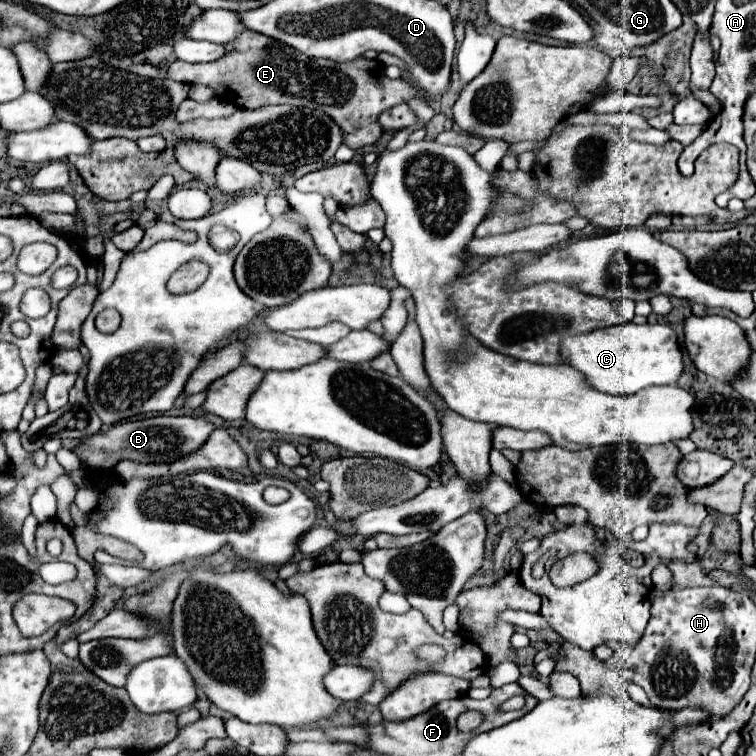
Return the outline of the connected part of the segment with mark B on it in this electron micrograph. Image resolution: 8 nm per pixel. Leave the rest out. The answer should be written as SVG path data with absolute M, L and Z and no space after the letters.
M151 416L151 418L127 418L125 422L111 426L109 430L103 430L95 434L93 438L87 438L83 444L75 448L75 454L81 458L81 464L85 468L113 468L121 460L137 460L137 462L171 462L185 454L191 454L197 450L209 434L215 430L211 422L205 418L193 418L193 416Z

